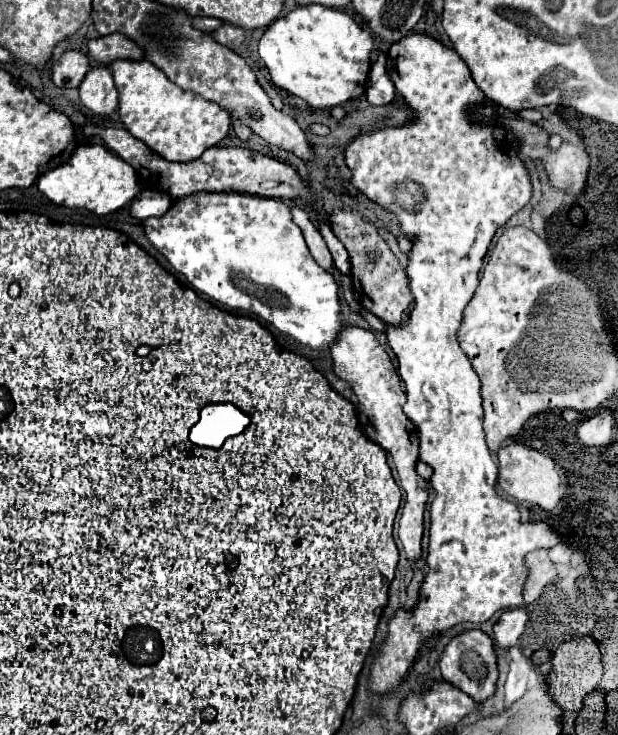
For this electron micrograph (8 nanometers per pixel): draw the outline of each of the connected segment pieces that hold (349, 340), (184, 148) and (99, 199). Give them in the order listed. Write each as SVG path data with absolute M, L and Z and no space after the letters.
M345 324L343 332L339 334L339 340L331 344L331 358L333 358L333 372L341 380L347 380L353 388L353 392L359 398L357 404L357 418L359 426L365 432L367 438L371 438L375 444L379 444L385 452L393 454L395 468L401 478L401 486L405 490L405 506L399 518L399 538L405 548L407 560L419 560L421 558L421 536L423 536L423 512L429 498L429 482L417 476L415 464L417 464L417 448L419 438L413 422L403 414L405 404L405 392L401 390L401 378L395 372L395 366L387 352L377 342L375 334L367 328Z
M115 60L111 72L119 90L119 118L123 126L153 154L159 154L169 162L191 162L203 150L219 144L219 140L227 136L231 128L227 110L203 100L195 92L171 84L171 80L167 80L167 76L163 76L149 60Z
M81 144L67 164L57 166L37 180L37 188L59 206L85 208L97 216L109 214L131 202L141 192L141 182L131 164L103 144Z

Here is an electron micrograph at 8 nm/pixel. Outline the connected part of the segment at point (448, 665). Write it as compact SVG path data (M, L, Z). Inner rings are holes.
M467 630L467 632L459 634L457 638L453 638L445 646L443 656L439 660L439 666L441 666L443 680L449 682L451 686L457 686L461 692L467 692L467 696L471 696L475 702L481 704L481 702L493 698L493 694L497 690L499 668L497 668L497 656L495 656L493 640L485 632Z

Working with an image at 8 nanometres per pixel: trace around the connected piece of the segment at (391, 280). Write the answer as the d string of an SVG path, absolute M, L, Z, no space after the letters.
M333 210L329 216L333 234L343 242L345 250L349 252L351 260L351 280L353 280L353 292L357 302L371 314L375 314L379 320L383 320L389 326L401 326L403 312L411 306L413 296L409 290L409 280L405 270L401 268L397 256L391 252L383 236L377 232L377 228L363 220L359 214L349 210Z

